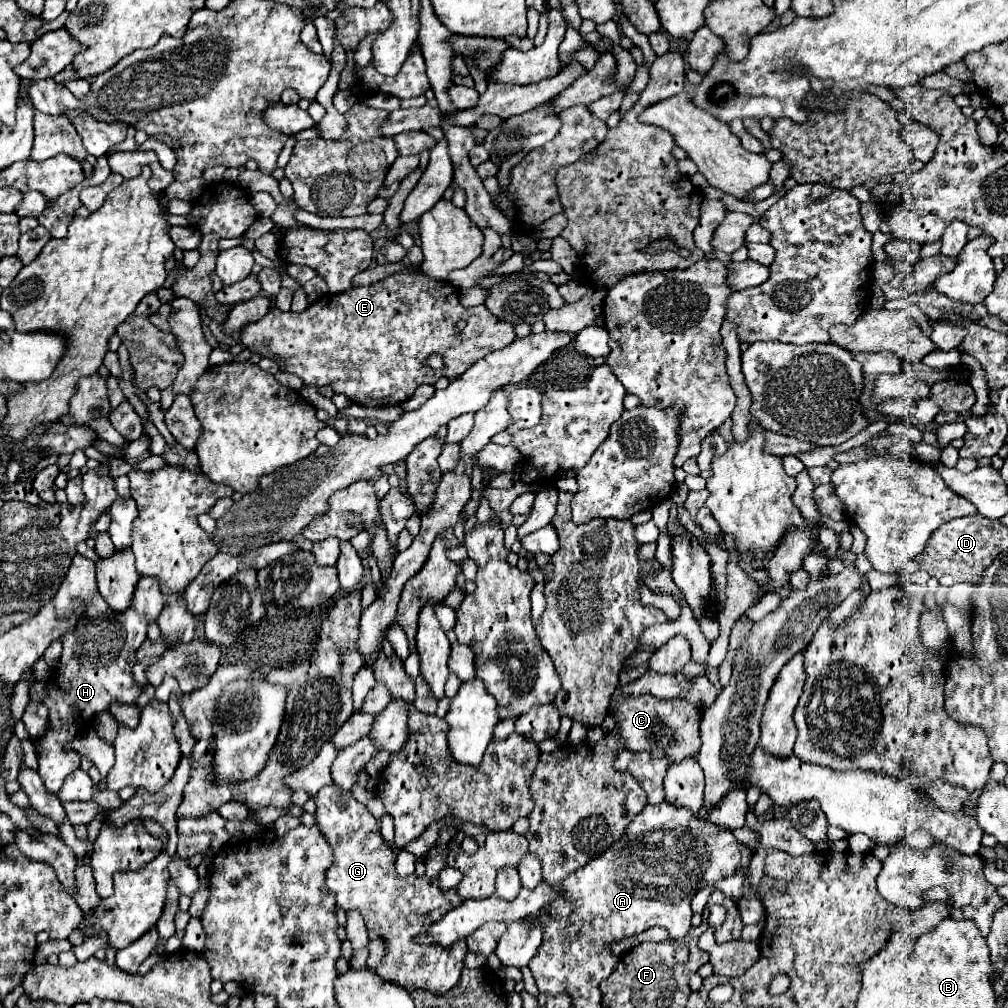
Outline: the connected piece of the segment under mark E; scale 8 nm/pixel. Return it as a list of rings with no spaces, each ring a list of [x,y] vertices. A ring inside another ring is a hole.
[[[408,264],[382,282],[370,286],[352,286],[342,294],[324,294],[300,314],[292,310],[280,312],[278,308],[270,308],[264,318],[248,324],[240,332],[240,338],[250,352],[272,356],[274,360],[278,358],[276,362],[280,370],[300,376],[304,384],[330,386],[336,394],[344,394],[354,404],[376,408],[398,406],[412,398],[420,384],[436,384],[440,376],[450,380],[462,376],[472,362],[484,358],[488,352],[508,346],[516,338],[516,332],[514,324],[498,320],[484,304],[464,308],[460,304],[458,288],[446,280],[426,276],[420,266]],[[460,320],[466,320],[464,330],[458,330],[456,326]],[[434,354],[444,358],[442,370],[426,366],[426,360]]]

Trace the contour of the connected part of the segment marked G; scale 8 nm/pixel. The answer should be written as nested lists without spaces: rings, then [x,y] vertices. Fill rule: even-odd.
[[[336,784],[324,786],[314,796],[314,802],[316,826],[334,852],[334,864],[326,872],[326,890],[336,896],[338,908],[358,910],[362,914],[370,934],[366,968],[382,980],[396,982],[408,990],[428,990],[438,996],[452,990],[464,968],[464,956],[468,952],[466,940],[444,948],[440,944],[418,942],[418,934],[426,932],[446,912],[462,904],[456,888],[442,890],[438,878],[428,880],[428,876],[418,874],[398,876],[394,868],[396,854],[382,838],[380,822],[348,790]]]

